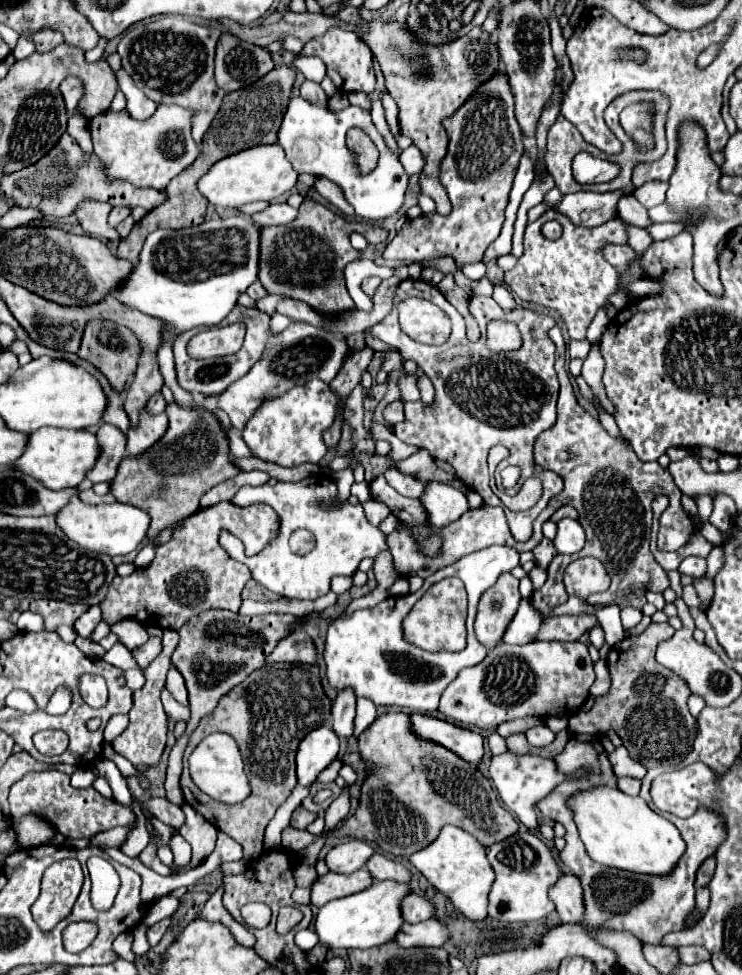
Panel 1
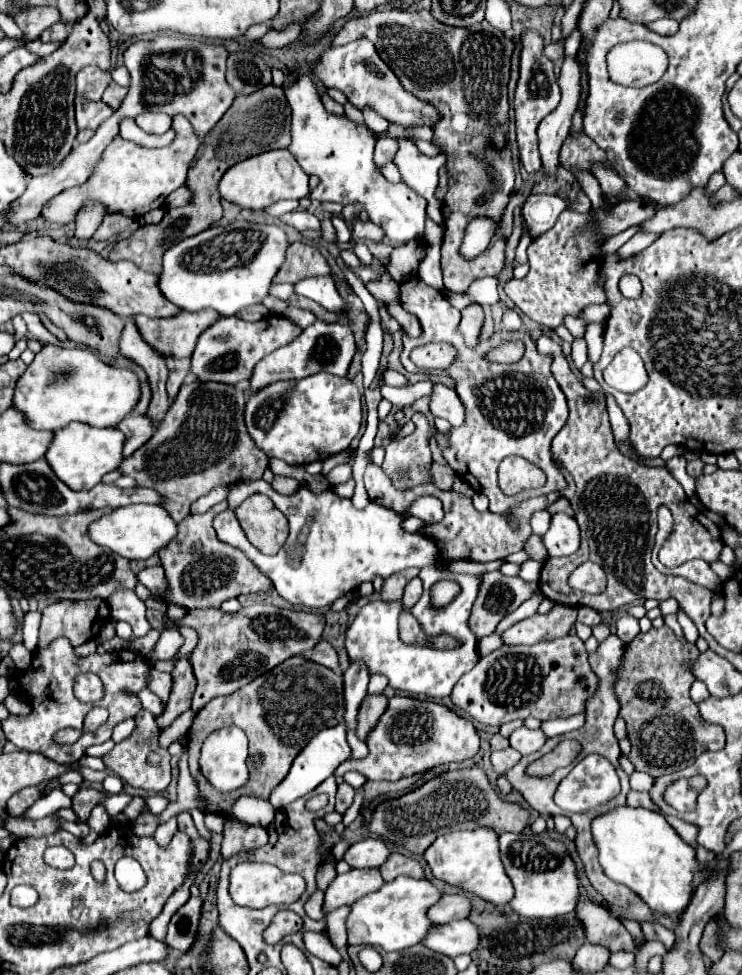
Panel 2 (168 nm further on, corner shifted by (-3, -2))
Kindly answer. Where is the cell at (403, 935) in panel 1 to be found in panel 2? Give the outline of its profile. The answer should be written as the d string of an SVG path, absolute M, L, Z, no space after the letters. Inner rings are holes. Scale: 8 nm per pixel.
M460 920L436 926L436 930L432 930L432 934L428 934L422 944L426 944L430 950L454 958L458 954L472 954L478 948L478 942L480 932L476 924L470 920Z

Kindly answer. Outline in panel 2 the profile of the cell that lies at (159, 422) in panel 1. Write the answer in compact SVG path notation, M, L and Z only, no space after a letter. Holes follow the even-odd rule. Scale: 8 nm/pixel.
M132 318L124 320L124 330L118 338L120 344L120 352L126 358L132 358L136 364L140 364L148 378L150 378L150 386L152 386L152 402L148 408L148 414L152 414L152 418L156 418L156 422L160 422L164 418L164 414L170 408L168 402L168 394L166 394L166 378L168 378L168 368L166 368L166 360L164 354L160 354L158 350L154 350L138 332L138 326L134 324Z

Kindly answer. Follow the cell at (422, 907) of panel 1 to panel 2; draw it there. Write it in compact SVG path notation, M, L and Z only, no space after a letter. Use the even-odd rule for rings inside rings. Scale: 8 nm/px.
M444 894L444 898L432 906L432 910L428 912L432 922L436 924L446 924L452 920L464 920L468 918L472 912L472 902L470 898L462 896L462 894Z

